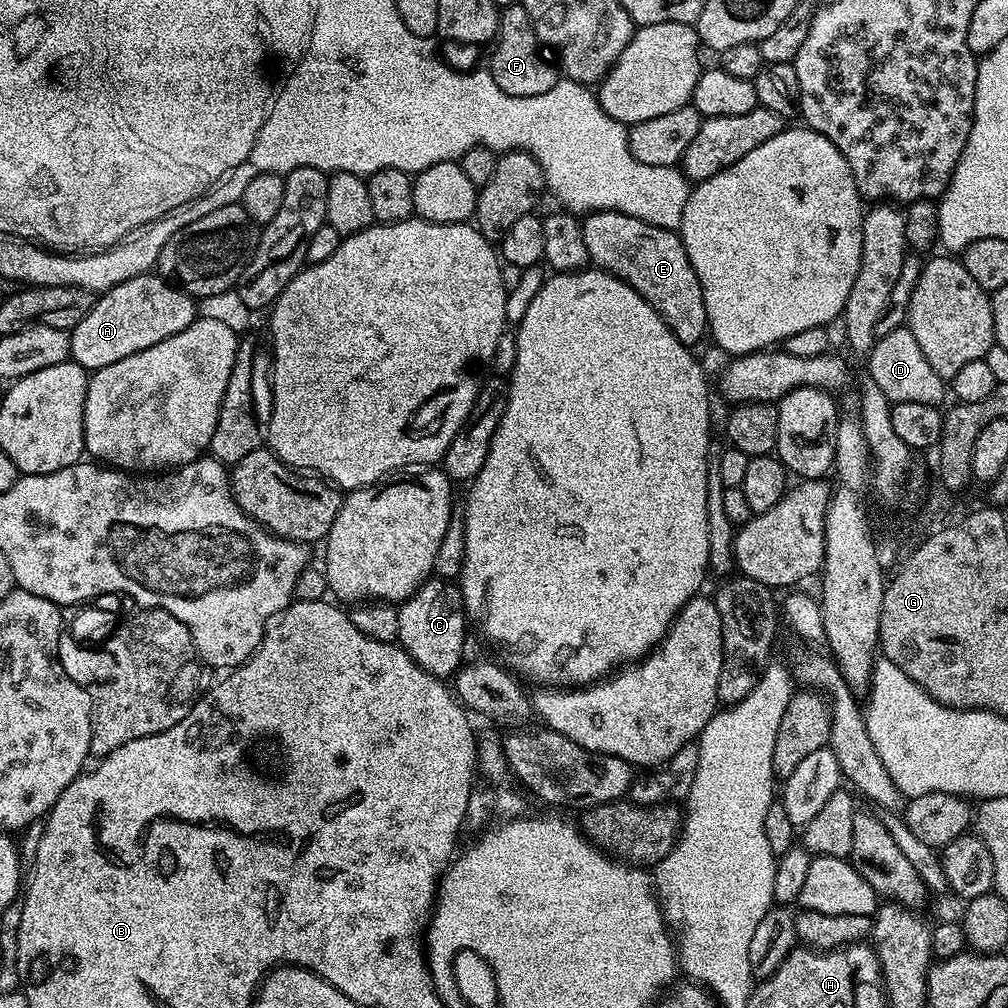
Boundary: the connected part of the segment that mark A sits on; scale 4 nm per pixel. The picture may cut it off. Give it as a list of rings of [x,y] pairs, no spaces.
[[[159,274],[130,278],[103,293],[71,329],[71,359],[85,370],[114,366],[114,362],[122,362],[122,358],[130,358],[130,354],[158,346],[158,342],[189,328],[198,319],[196,304],[183,288],[168,283]]]

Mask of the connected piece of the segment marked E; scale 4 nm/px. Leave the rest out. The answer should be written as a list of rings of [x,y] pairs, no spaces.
[[[589,212],[583,217],[582,227],[586,238],[588,259],[597,269],[617,276],[622,282],[629,284],[634,291],[642,294],[650,306],[670,326],[670,330],[678,338],[678,342],[696,346],[703,336],[709,335],[706,302],[702,298],[702,286],[698,282],[698,274],[694,274],[694,266],[690,266],[690,258],[686,254],[684,244],[679,235],[671,228],[650,226],[650,222],[642,222],[630,214],[621,212]]]

